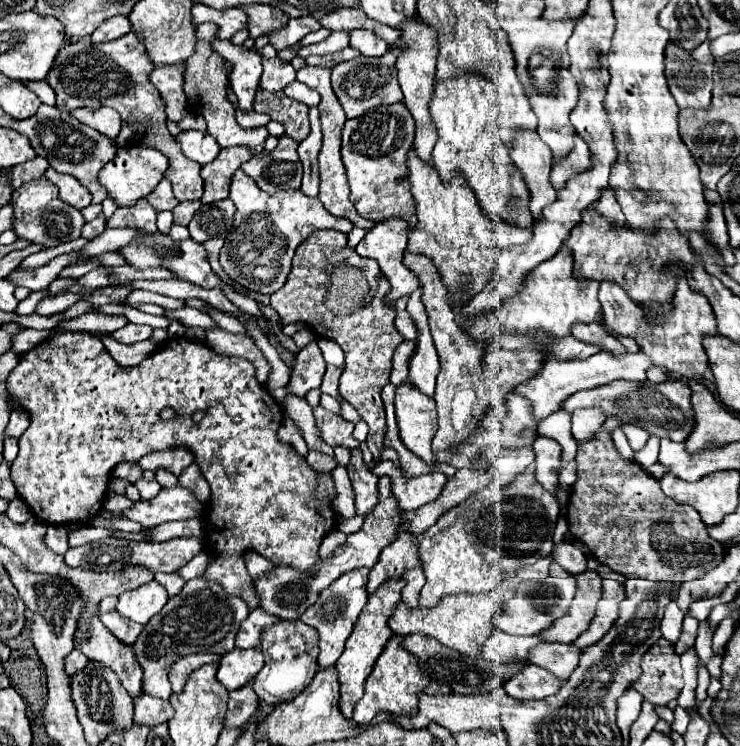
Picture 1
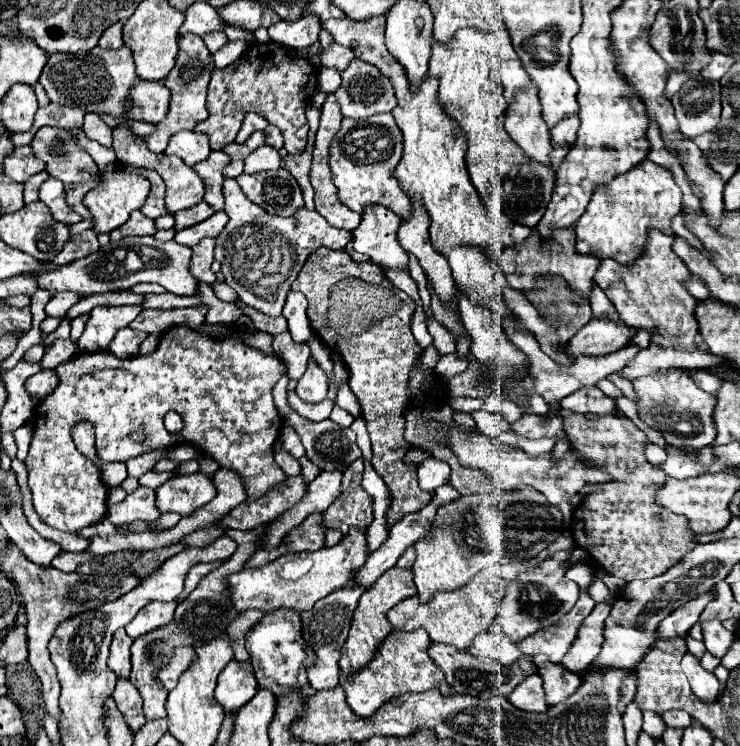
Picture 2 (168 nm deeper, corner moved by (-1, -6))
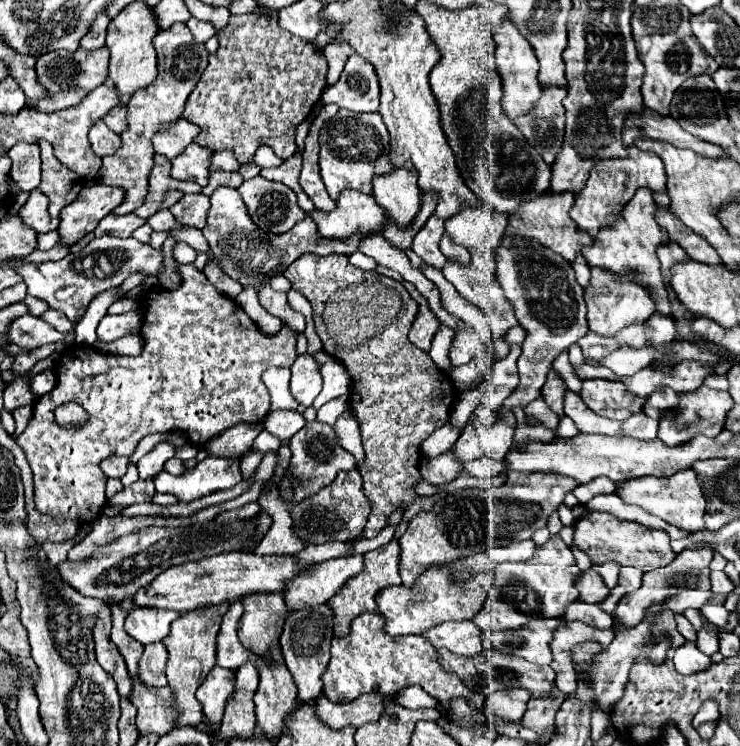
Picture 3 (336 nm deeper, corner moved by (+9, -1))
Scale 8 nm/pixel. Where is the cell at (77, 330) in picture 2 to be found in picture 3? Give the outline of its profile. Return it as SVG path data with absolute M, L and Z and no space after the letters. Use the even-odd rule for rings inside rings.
M29 314L14 319L10 327L6 329L4 337L6 341L16 343L20 347L28 347L28 349L34 349L46 343L64 343L64 345L74 343L74 331L60 333L52 329L48 323L44 323L40 317L32 317Z

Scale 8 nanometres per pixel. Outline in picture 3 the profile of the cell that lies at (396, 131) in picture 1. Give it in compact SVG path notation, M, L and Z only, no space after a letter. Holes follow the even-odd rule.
M338 109L320 131L320 175L328 195L336 201L344 189L372 193L372 179L388 175L394 165L388 159L390 139L388 129L378 113L354 113Z

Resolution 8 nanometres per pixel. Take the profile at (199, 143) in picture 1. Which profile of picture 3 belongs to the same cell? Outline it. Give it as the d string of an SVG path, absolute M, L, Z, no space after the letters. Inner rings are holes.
M180 119L178 123L174 123L174 127L158 131L154 135L152 143L154 143L156 153L160 153L168 159L174 159L198 137L198 131L200 131L198 125L192 125L190 121Z

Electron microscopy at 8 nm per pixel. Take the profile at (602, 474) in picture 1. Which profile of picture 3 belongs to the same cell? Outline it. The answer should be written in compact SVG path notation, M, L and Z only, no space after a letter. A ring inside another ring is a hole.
M594 511L588 517L582 517L574 525L574 545L590 555L592 563L606 563L616 561L618 565L630 565L638 567L644 573L666 567L670 559L676 557L676 553L670 547L670 537L666 531L660 529L648 529L640 523L632 521L620 521L616 515Z

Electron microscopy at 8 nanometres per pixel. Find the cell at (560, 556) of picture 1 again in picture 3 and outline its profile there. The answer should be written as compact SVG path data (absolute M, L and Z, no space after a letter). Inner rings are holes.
M592 569L582 571L578 575L578 583L574 583L574 585L580 591L580 599L586 603L600 603L610 593L610 589L606 589L602 579Z

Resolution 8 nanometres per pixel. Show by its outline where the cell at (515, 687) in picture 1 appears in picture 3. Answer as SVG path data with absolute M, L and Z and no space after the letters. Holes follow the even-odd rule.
M512 689L512 691L494 691L486 701L486 717L496 715L500 719L518 721L526 713L526 703L530 699L530 691Z

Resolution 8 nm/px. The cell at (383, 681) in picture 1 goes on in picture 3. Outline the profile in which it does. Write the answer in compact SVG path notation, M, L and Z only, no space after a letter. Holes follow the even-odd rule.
M360 615L352 621L352 629L342 639L332 639L332 657L328 663L328 671L322 675L324 695L334 703L348 703L358 699L364 693L384 693L396 695L404 687L420 685L426 693L430 693L436 701L446 703L452 697L466 697L478 707L484 707L484 695L472 693L460 677L442 671L438 663L438 655L434 645L422 635L400 635L390 637L384 633L386 621L382 615Z

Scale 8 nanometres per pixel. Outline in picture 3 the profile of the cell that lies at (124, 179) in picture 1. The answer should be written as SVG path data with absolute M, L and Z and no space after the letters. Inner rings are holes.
M98 181L86 183L78 199L66 205L60 213L60 243L74 245L86 233L94 231L98 221L102 221L108 213L114 211L114 207L118 207L118 203L122 203L124 193L126 191L120 187L102 185Z

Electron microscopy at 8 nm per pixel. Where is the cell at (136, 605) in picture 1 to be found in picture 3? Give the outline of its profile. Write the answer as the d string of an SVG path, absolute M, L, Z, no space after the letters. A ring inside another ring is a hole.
M138 607L138 611L130 611L126 617L126 633L132 635L142 645L162 641L168 631L170 623L178 619L178 611L154 611L154 607Z

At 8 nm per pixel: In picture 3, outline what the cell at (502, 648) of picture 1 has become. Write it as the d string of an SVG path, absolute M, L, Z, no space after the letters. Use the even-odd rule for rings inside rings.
M448 621L430 631L422 633L430 643L438 647L446 647L458 655L480 655L486 651L484 633L472 621Z

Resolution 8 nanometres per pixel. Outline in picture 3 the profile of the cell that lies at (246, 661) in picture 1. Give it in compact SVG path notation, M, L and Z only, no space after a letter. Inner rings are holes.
M216 665L196 691L196 697L202 703L202 709L208 721L220 723L222 711L230 693L234 693L234 671L222 669Z

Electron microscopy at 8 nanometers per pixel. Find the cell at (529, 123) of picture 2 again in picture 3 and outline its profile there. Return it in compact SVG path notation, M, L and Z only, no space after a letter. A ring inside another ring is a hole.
M506 17L504 23L494 31L496 39L496 63L498 63L498 73L502 77L502 109L506 111L506 117L510 121L528 115L534 107L536 101L542 97L542 89L538 83L538 59L530 47L530 43L518 33L514 23Z

